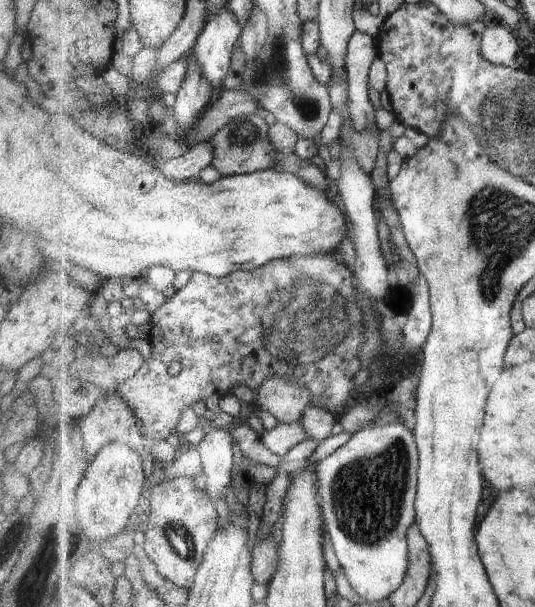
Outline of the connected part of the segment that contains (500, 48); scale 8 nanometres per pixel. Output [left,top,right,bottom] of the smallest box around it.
[481,25,519,67]

